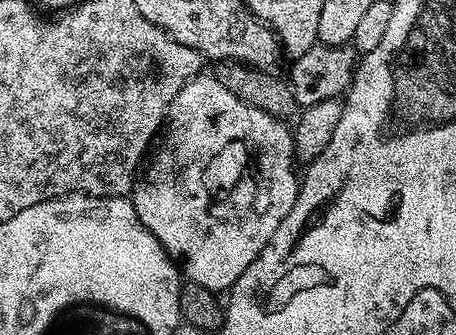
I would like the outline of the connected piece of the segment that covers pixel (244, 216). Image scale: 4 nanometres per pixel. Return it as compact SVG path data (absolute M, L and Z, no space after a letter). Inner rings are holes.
M203 72L192 80L188 80L188 84L177 87L170 105L168 121L164 126L164 133L157 143L158 151L156 151L156 146L153 153L149 155L140 177L135 181L132 201L136 208L136 216L140 216L140 224L144 224L144 228L148 228L148 232L152 232L152 236L156 236L156 240L160 240L162 247L169 252L179 271L189 281L215 292L229 291L230 287L236 284L236 280L240 280L244 268L248 268L248 264L252 264L252 260L256 260L256 256L260 256L260 252L264 252L264 248L272 240L276 228L280 228L280 220L284 220L284 216L288 216L288 212L292 210L292 204L296 204L300 174L299 171L298 174L294 171L294 166L296 167L294 132L289 125L286 125L287 123L283 119L268 116L268 112L260 112L260 108L252 108L252 104L244 104L244 100L240 100L235 94L228 92L228 88L224 88L224 84L220 84L220 80L216 80L213 73Z

